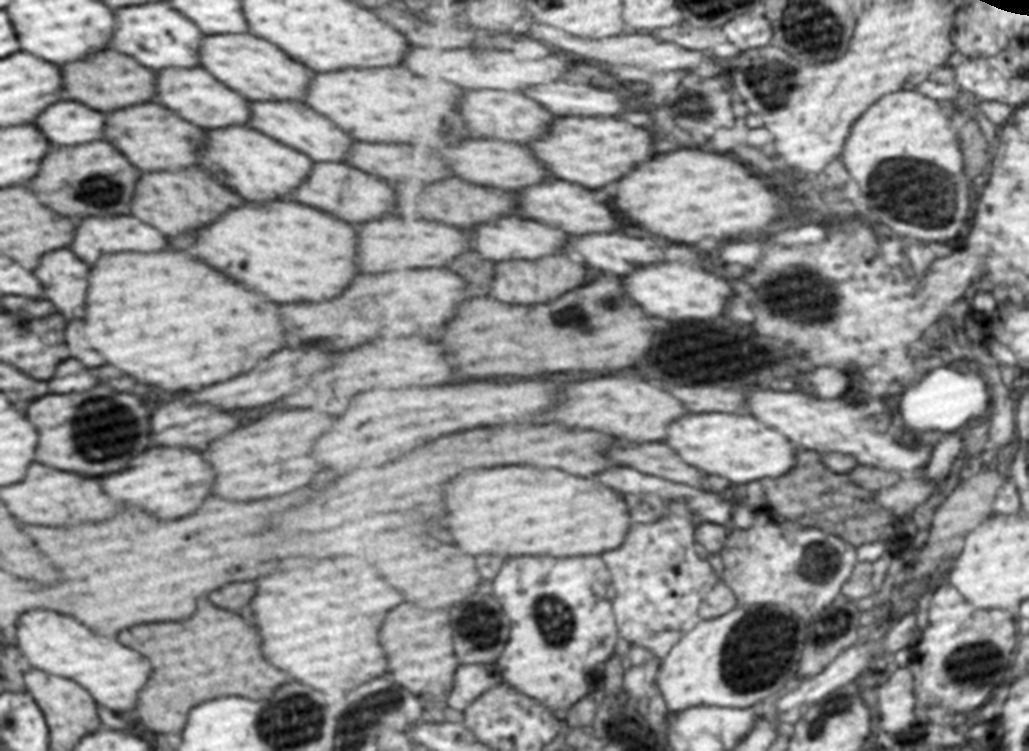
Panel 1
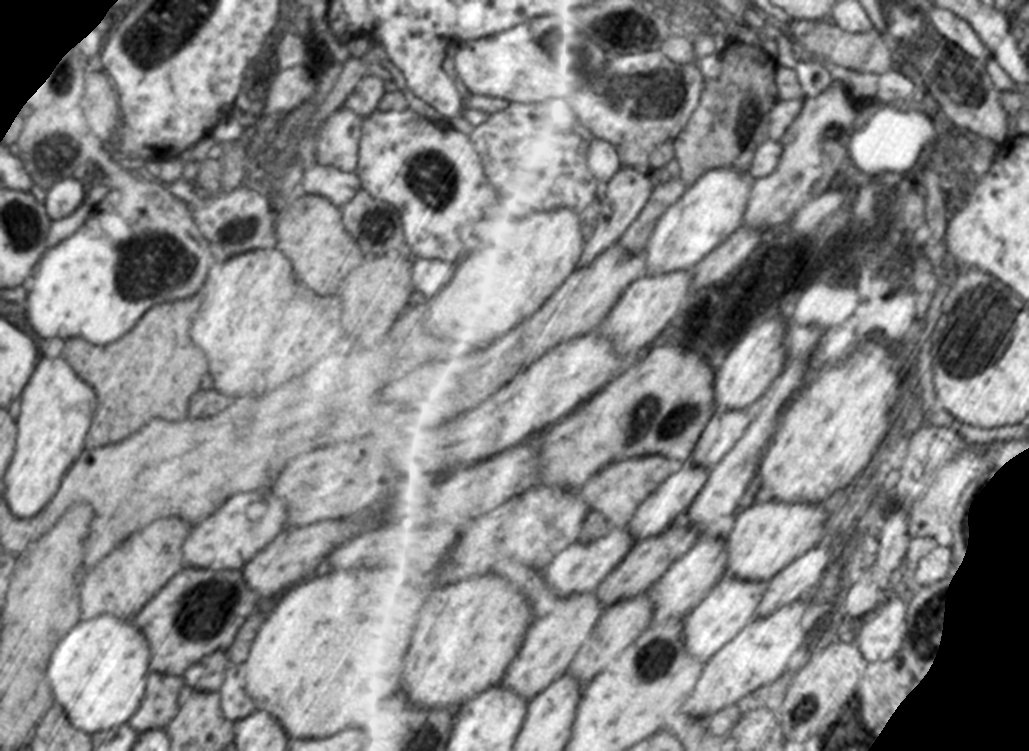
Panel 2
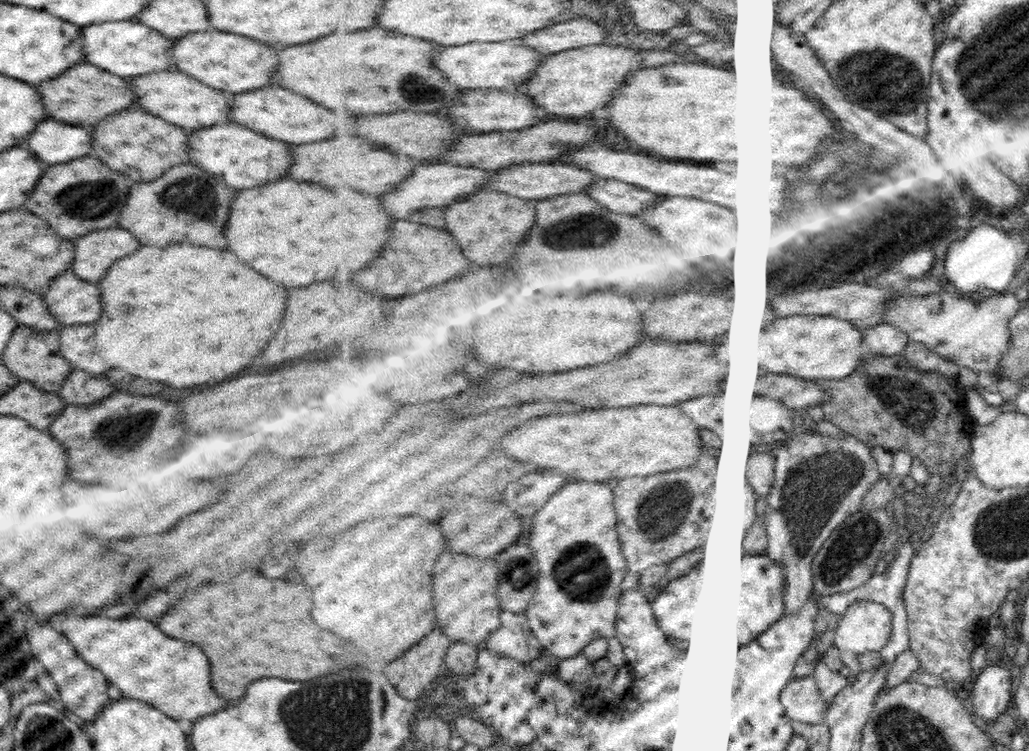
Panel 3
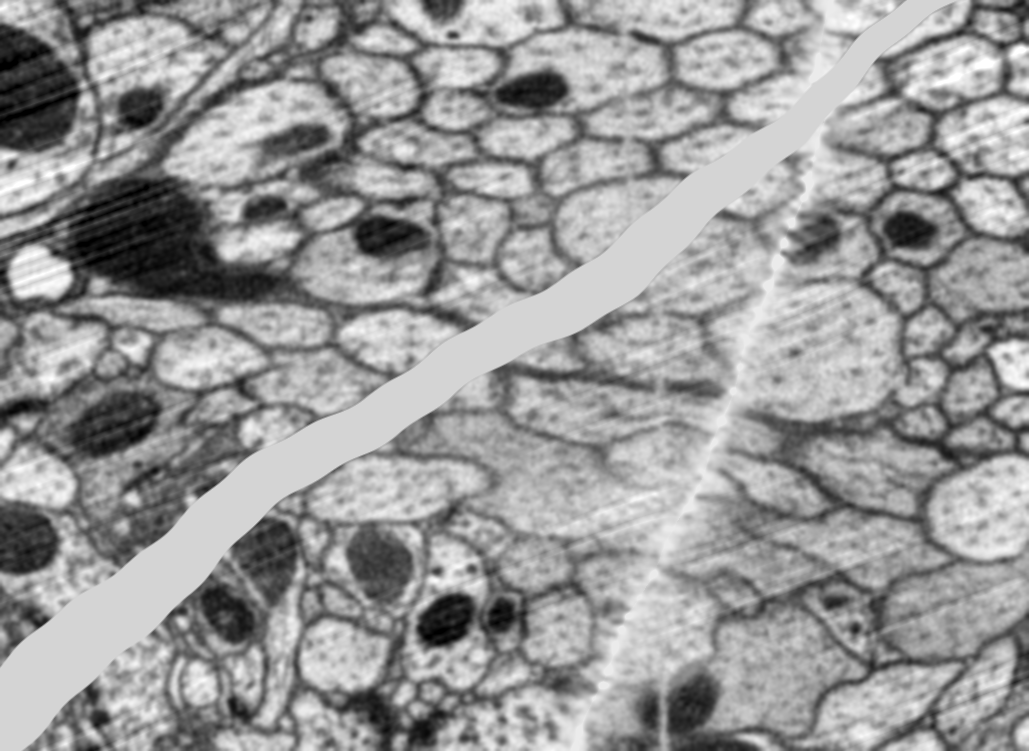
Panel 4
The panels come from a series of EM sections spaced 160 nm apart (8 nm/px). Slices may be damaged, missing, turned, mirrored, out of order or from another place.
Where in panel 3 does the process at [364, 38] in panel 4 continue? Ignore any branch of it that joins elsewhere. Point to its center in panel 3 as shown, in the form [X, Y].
[559, 38]

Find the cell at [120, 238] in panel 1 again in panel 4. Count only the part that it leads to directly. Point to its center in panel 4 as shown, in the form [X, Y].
[904, 286]

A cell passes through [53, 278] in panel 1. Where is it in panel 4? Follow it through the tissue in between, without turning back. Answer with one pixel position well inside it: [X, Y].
[926, 332]

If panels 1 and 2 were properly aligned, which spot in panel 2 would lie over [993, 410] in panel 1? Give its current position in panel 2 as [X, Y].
[908, 109]

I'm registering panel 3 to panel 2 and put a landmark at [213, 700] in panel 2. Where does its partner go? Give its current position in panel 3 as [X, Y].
[54, 368]

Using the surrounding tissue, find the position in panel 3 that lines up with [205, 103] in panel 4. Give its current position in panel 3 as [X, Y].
[817, 84]

